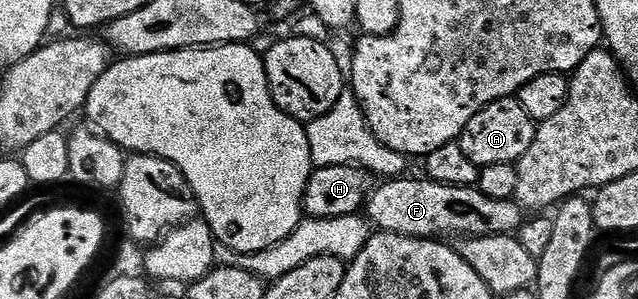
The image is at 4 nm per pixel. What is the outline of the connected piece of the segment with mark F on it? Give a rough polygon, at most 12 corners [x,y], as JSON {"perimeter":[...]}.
{"perimeter":[[386,179],[364,213],[383,233],[517,234],[524,210],[429,179]]}

